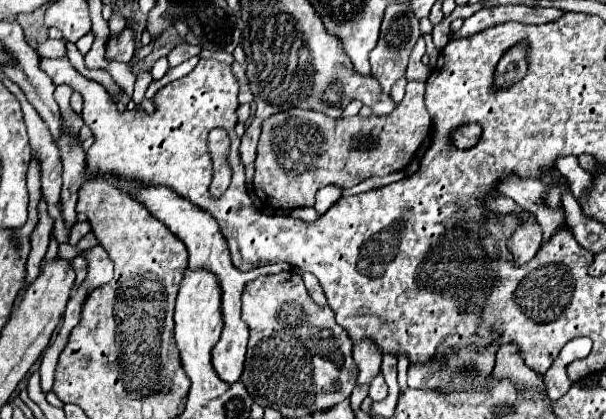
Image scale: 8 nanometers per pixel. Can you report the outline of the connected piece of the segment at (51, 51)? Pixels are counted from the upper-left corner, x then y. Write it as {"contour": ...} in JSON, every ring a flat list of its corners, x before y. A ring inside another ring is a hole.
{"contour":[[48,38,46,42,28,40,28,44,30,44,42,58,62,58,62,56,66,56,66,40,52,40,52,38]]}

